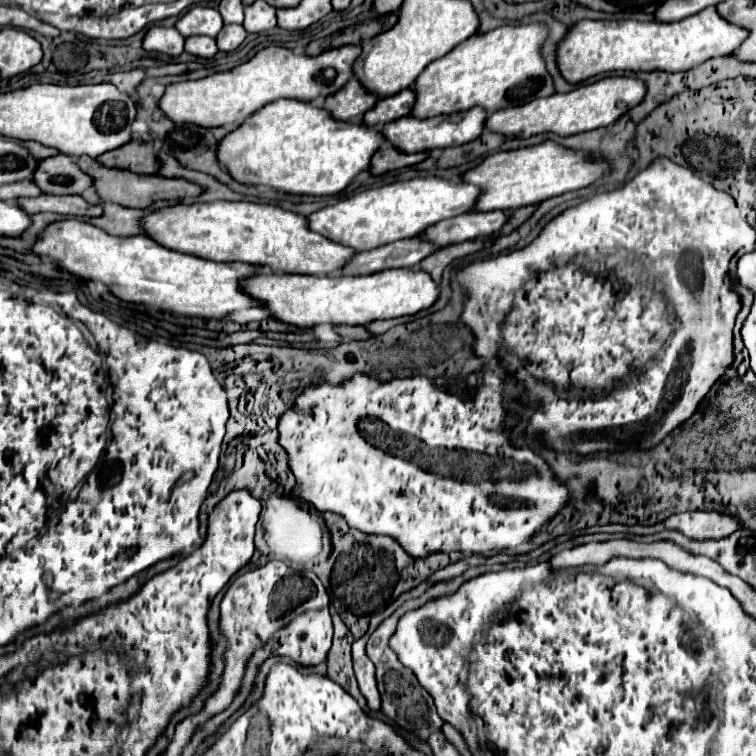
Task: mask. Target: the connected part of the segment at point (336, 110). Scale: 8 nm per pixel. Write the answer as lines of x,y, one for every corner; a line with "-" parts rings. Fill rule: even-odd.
350,78
344,88
334,92
334,96
326,96
322,108
326,108
336,120
350,122
362,118
362,114
368,112
376,102
378,100
366,92
356,78

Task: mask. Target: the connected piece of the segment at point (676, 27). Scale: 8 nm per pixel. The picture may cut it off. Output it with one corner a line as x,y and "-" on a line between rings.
714,6
678,22
638,22
638,20
580,20
570,26
558,42
556,64
562,78
578,84
604,72
684,72
708,58
732,54
748,32
722,20

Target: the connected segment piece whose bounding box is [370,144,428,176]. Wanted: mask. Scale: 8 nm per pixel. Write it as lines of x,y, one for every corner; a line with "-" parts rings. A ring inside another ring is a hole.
382,144
382,150
378,154
374,154
374,160
370,160
370,174
378,176
378,174
390,172
390,170
412,166
412,164
422,162
426,156
428,156
426,152
404,154
404,152
398,152
392,144
388,144
388,146

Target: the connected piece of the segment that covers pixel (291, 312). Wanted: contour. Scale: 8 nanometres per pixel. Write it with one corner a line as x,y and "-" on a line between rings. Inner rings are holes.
382,270
368,276
306,276
306,274
274,274
274,272
260,272
246,280
246,292
254,296
254,300
262,300
266,312
276,318
278,322
292,324
298,328
308,328
312,324
350,324
362,326
372,320
380,318
398,318
398,316
412,316
420,310
430,308
438,298
438,282
434,282
422,270

